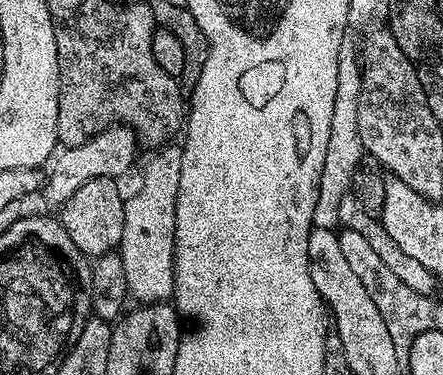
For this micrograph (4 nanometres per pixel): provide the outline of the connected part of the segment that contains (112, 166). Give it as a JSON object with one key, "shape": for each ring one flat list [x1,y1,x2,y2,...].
{"shape":[[109,126,103,132,91,136,91,140,83,144,64,147,48,167,49,178,47,174,43,182,46,200,54,208,60,208,67,200,71,200,71,196,75,196,75,192,79,192,79,188,83,188,83,184,87,184,87,180,120,179,121,174,132,168,133,161,137,158,137,146,139,147,139,139,128,126]]}

